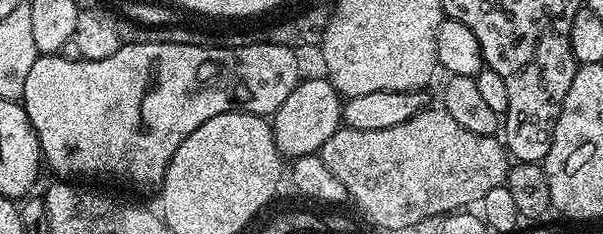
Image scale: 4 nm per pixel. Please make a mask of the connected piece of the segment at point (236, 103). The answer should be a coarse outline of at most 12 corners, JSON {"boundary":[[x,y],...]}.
{"boundary":[[283,45],[38,54],[20,98],[61,181],[156,188],[228,111],[271,117]]}

